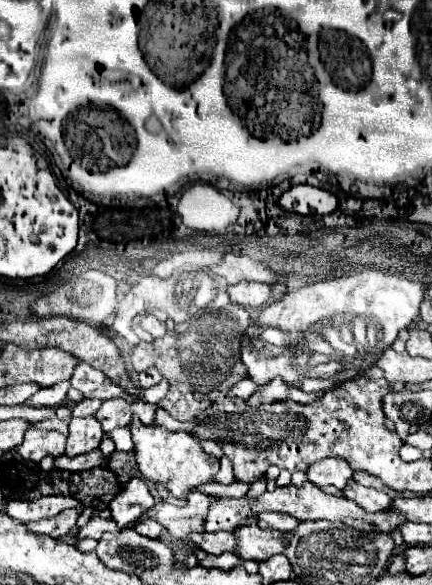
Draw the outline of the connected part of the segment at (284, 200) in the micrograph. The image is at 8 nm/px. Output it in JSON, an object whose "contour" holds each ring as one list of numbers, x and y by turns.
{"contour":[[291,186,279,196,279,208,297,214,331,214,337,208,337,198,331,192,313,186]]}

